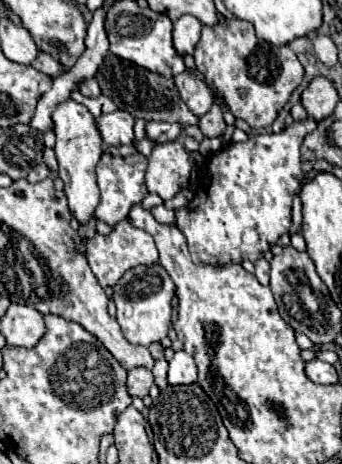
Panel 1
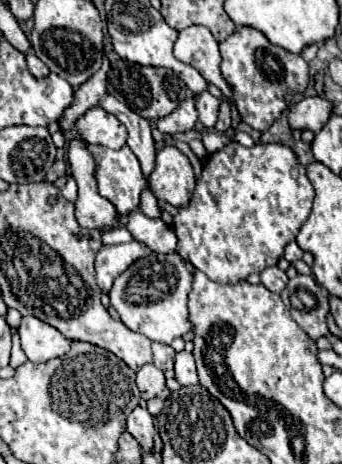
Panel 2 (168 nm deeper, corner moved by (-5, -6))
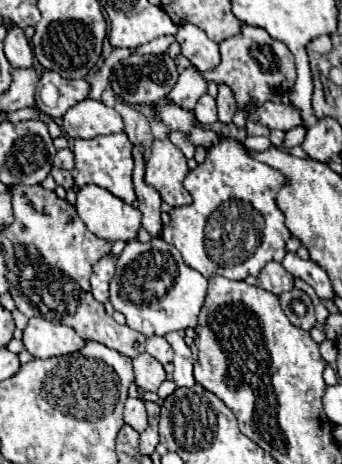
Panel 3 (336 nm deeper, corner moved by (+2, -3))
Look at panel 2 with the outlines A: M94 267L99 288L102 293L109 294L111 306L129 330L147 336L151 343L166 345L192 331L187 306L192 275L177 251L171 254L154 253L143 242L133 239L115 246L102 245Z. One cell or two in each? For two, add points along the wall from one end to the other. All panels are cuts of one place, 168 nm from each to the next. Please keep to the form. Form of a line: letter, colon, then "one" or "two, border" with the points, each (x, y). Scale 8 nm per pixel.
A: two, border (153, 253), (137, 259), (112, 283), (109, 292)

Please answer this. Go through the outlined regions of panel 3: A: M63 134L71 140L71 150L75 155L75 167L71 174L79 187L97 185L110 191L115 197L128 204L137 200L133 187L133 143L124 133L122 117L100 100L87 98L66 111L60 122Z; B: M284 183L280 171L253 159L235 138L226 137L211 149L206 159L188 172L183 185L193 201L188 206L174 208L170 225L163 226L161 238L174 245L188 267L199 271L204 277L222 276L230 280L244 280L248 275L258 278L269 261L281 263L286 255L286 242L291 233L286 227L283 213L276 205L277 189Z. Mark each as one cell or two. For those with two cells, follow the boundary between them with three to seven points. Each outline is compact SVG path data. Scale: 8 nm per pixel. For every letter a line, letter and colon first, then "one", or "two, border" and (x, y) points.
A: two, border (122, 130), (87, 139), (74, 138), (71, 141)
B: one

